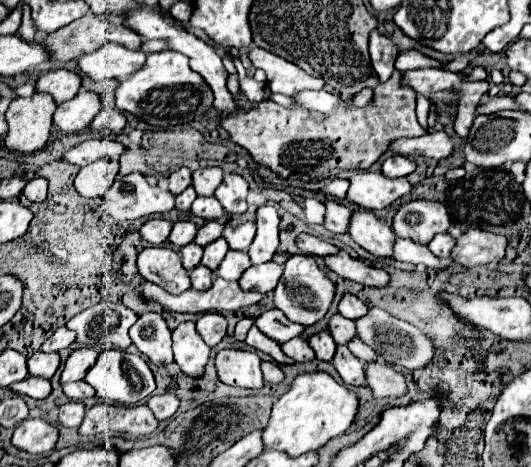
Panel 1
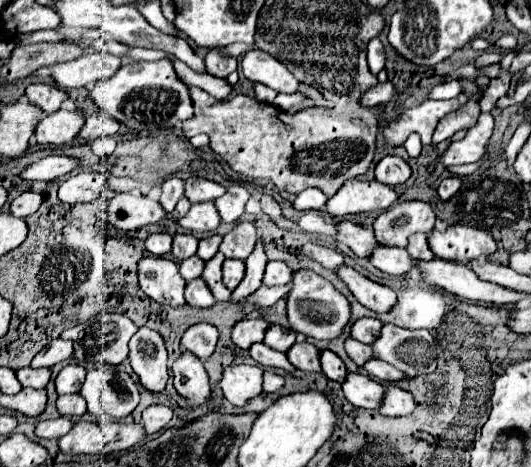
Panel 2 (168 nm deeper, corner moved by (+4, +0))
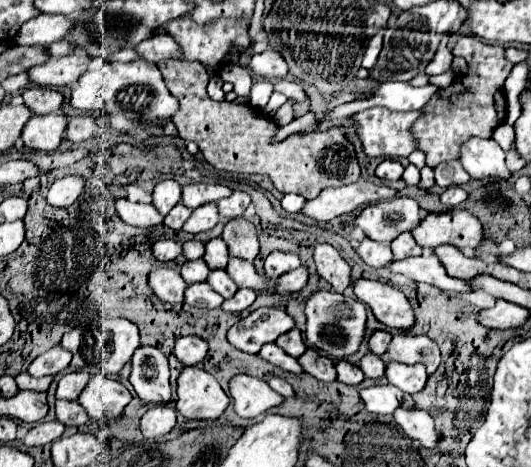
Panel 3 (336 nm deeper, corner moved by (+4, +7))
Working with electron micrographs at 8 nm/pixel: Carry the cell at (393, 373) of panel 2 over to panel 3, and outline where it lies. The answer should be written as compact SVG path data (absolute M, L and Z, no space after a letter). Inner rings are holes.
M392 361L386 367L386 379L394 387L402 389L404 393L414 395L414 393L418 393L418 391L424 389L428 375L426 375L424 365L420 365L420 363L416 363L416 365L402 365L402 363L394 363Z

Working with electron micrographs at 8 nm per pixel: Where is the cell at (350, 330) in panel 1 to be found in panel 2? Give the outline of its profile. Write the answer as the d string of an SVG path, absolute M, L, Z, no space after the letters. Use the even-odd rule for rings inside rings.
M346 338L344 348L346 348L346 354L348 354L358 366L362 366L368 358L372 358L372 348L370 348L368 344L364 344L364 342L354 340L354 338Z

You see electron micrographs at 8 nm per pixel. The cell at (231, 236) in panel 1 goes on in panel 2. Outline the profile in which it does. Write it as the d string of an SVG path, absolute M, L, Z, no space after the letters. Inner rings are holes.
M238 222L232 232L228 232L222 238L220 252L226 258L238 258L246 260L248 254L254 250L254 244L258 240L258 230L252 222Z

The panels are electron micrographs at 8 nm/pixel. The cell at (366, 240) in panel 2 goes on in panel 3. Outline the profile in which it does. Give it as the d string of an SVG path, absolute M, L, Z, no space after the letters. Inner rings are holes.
M362 239L358 245L358 255L362 257L362 261L370 267L384 267L388 263L394 261L392 251L386 243L376 243L372 239Z

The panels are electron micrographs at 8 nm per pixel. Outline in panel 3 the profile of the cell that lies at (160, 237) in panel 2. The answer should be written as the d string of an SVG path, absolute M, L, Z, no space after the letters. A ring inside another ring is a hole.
M160 239L154 243L152 253L158 261L166 263L166 261L174 261L178 255L182 255L182 245L172 241L172 239Z

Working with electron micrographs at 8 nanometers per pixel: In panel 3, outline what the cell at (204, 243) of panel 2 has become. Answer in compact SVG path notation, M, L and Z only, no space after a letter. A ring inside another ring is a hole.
M210 239L206 243L204 261L210 265L210 269L226 269L230 255L228 255L228 247L224 245L222 239Z

